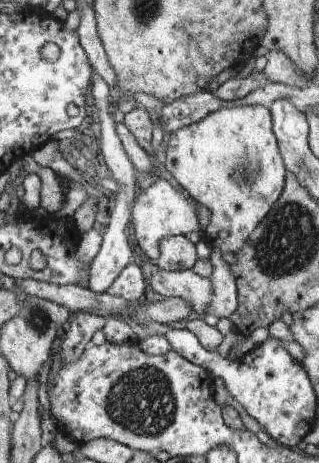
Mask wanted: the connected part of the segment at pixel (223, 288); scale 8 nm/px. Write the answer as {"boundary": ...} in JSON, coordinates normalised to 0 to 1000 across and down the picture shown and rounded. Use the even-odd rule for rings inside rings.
{"boundary":[[[665,536],[658,564],[668,575],[658,603],[665,605],[665,646],[649,678],[680,687],[721,687],[743,665],[746,624],[740,600],[724,590],[721,572],[699,559],[696,544]]]}

